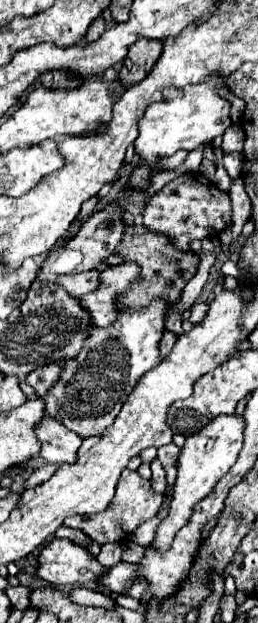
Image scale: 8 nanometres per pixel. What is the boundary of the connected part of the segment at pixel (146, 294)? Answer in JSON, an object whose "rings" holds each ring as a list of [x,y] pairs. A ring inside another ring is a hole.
{"rings":[[[127,225],[123,231],[123,239],[121,239],[119,247],[115,247],[113,253],[119,255],[123,263],[129,261],[129,263],[137,263],[141,267],[139,275],[131,283],[131,289],[127,289],[125,293],[121,293],[117,297],[117,301],[121,305],[131,307],[131,309],[147,307],[157,297],[161,297],[173,305],[179,299],[179,295],[183,293],[185,283],[191,279],[191,275],[197,271],[197,265],[199,265],[199,257],[195,253],[177,251],[175,247],[171,247],[171,243],[165,235],[147,231],[147,227],[143,227],[143,225]]]}

